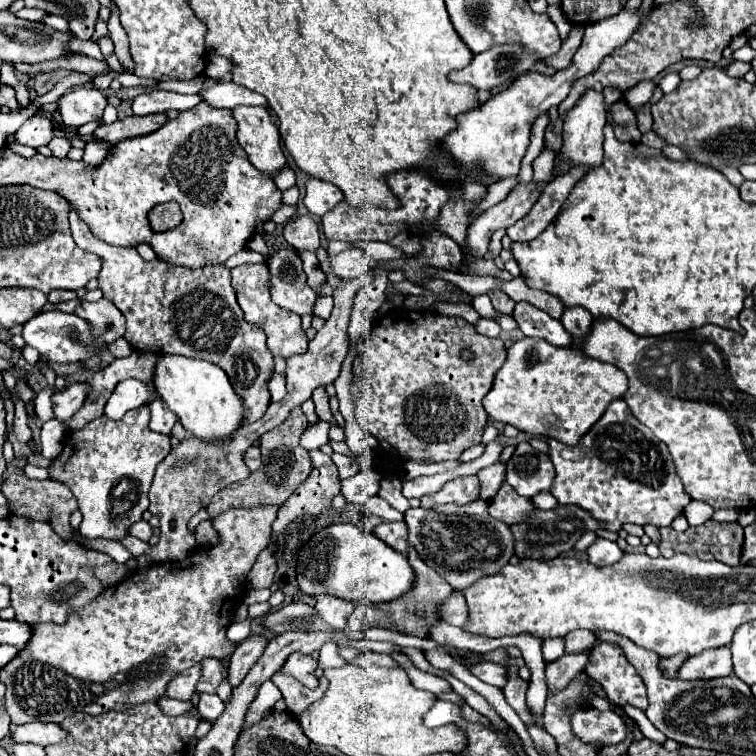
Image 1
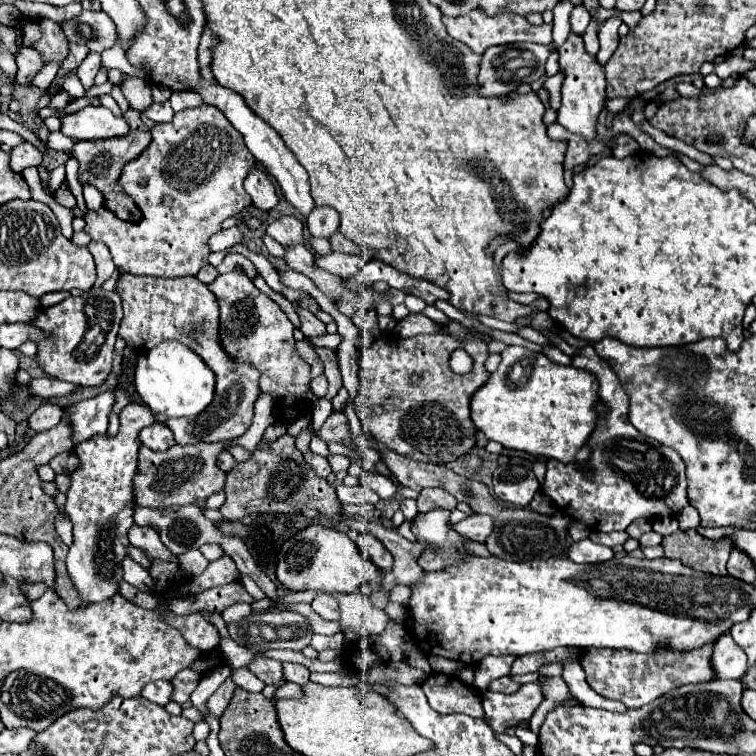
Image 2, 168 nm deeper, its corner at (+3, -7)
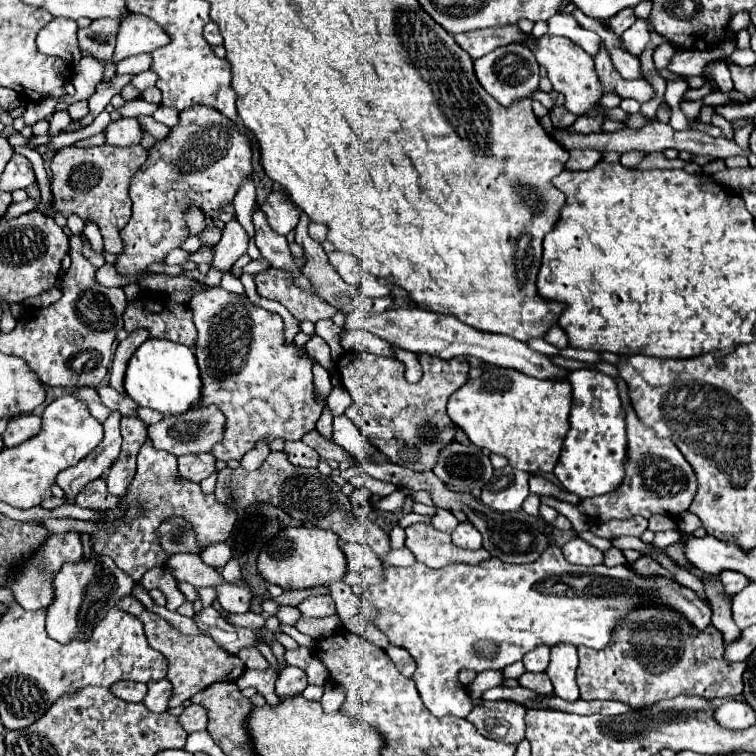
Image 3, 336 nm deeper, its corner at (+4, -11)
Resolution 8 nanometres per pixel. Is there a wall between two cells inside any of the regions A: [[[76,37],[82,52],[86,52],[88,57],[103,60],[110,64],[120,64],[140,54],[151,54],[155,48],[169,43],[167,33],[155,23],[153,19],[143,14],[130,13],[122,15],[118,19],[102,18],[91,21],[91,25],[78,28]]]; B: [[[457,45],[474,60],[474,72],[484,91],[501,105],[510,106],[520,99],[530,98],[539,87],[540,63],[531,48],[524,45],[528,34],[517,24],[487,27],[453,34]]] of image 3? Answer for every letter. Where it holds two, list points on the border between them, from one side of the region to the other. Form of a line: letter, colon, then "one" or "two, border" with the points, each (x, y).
A: two, border (118, 19), (115, 45), (109, 62)
B: two, border (523, 43), (511, 42), (497, 46), (473, 59)

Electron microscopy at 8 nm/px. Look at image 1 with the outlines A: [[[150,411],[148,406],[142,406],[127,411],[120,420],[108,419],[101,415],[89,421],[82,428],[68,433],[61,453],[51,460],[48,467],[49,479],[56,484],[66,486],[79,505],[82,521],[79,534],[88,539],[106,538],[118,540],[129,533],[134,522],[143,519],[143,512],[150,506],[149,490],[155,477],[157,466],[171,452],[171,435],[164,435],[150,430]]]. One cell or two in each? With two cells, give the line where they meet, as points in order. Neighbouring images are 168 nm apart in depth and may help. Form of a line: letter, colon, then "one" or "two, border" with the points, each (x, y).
A: one

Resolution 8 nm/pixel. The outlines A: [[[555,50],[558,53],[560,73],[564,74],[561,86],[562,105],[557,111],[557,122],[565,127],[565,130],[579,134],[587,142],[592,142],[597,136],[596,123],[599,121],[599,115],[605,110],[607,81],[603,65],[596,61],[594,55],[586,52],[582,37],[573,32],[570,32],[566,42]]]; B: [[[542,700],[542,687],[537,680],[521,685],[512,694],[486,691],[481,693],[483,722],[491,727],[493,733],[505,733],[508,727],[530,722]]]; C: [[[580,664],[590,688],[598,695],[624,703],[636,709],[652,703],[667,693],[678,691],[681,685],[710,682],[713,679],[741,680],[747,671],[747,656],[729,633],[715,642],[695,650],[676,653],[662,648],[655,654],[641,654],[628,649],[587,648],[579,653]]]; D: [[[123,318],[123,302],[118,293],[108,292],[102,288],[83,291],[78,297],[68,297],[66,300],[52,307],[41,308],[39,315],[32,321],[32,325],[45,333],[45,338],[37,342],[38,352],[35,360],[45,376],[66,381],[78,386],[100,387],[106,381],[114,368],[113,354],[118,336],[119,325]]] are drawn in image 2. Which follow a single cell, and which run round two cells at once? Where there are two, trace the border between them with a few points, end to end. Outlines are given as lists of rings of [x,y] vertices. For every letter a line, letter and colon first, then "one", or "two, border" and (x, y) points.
A: one
B: one
C: two, border (715, 642), (710, 659), (712, 669), (717, 677)
D: one

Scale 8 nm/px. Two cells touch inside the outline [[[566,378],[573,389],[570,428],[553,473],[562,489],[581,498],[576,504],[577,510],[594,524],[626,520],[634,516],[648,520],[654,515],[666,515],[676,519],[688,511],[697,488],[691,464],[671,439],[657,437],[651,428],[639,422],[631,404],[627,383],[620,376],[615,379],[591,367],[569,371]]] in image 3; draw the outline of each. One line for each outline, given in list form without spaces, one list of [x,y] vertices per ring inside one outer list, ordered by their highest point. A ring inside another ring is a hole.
[[[592,368],[569,371],[566,378],[573,389],[573,405],[570,413],[570,428],[563,442],[558,463],[553,473],[559,480],[560,487],[579,498],[588,498],[611,493],[624,479],[624,460],[626,460],[626,424],[621,399],[615,378],[594,371]]]
[[[620,376],[616,377],[615,382],[626,424],[627,448],[624,479],[617,488],[611,490],[611,493],[581,498],[576,504],[577,510],[594,524],[626,520],[634,516],[641,516],[648,520],[654,515],[666,515],[676,519],[681,513],[688,511],[689,504],[695,496],[696,475],[691,464],[685,460],[671,439],[657,437],[651,428],[639,422],[631,404],[627,383]]]

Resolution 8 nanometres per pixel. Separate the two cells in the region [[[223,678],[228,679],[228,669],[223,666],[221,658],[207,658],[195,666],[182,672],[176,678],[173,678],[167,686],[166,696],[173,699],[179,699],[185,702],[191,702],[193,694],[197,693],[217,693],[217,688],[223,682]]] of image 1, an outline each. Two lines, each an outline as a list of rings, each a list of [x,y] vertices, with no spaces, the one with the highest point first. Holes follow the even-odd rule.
[[[207,658],[202,661],[203,674],[199,683],[196,683],[197,693],[217,693],[217,688],[223,682],[223,678],[228,679],[228,669],[223,666],[223,660],[221,658]]]
[[[199,662],[171,680],[167,686],[166,696],[185,702],[191,702],[191,697],[193,694],[196,694],[196,683],[199,683],[202,674],[202,662]]]

